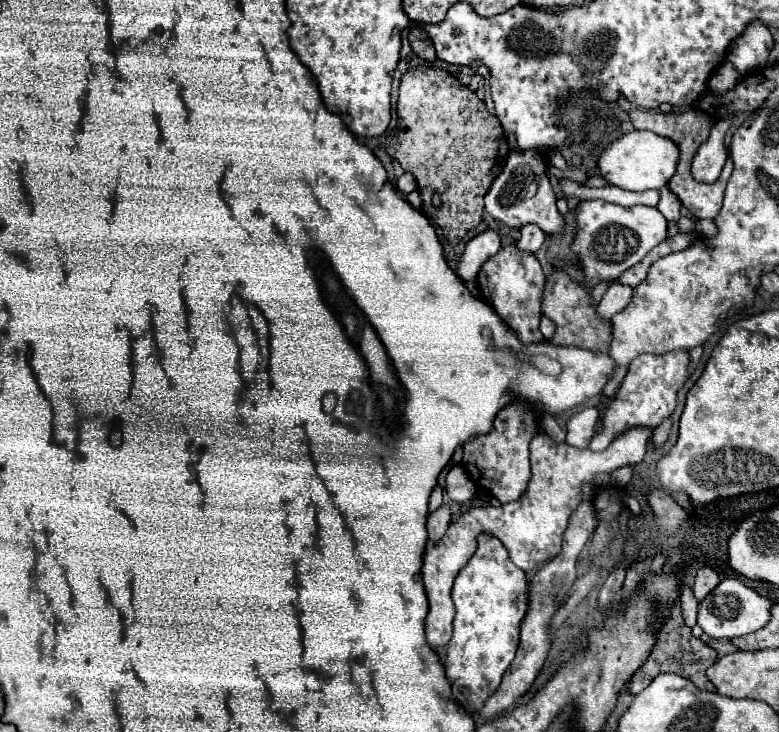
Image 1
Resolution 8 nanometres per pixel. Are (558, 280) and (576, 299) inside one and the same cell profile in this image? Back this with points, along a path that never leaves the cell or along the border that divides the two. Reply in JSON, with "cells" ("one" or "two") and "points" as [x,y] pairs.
{"cells":"one","points":[[569,298]]}

